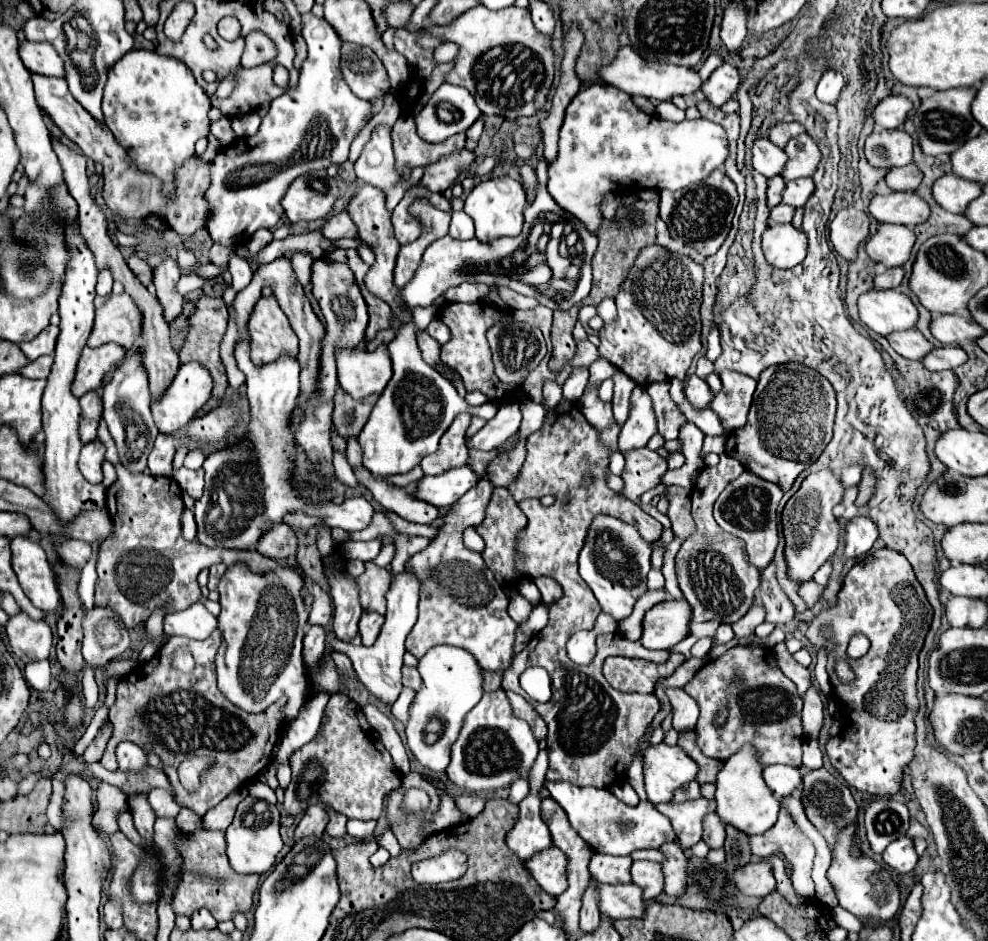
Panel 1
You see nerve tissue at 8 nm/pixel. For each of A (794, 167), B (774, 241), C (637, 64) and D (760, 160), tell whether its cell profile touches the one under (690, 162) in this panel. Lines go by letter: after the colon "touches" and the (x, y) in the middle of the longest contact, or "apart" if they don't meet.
A: apart
B: apart
C: touches (616, 88)
D: apart

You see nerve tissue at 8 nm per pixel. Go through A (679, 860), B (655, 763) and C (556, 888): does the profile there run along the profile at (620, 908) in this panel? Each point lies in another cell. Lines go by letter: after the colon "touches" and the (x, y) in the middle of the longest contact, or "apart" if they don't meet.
A: apart
B: apart
C: apart

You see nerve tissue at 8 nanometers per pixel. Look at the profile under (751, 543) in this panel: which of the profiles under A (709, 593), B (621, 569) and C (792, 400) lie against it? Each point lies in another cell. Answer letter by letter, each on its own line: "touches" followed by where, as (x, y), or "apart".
A: touches (729, 532)
B: apart
C: touches (765, 480)

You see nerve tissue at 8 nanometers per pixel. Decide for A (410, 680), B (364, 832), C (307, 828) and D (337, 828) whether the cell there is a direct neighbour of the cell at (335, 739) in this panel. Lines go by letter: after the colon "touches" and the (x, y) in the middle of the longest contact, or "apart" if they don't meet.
A: apart
B: touches (362, 819)
C: touches (316, 803)
D: touches (339, 812)

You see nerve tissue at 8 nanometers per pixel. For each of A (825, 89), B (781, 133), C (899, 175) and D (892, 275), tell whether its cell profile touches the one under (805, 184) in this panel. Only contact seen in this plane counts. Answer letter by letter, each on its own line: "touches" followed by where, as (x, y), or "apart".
A: apart
B: apart
C: apart
D: apart

